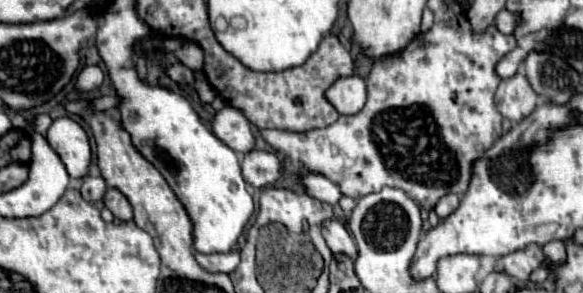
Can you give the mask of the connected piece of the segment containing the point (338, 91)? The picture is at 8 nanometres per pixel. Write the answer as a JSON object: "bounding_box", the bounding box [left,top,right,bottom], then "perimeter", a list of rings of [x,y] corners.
{"bounding_box":[324,74,366,116],"perimeter":[[[358,74],[344,76],[338,78],[324,96],[342,116],[358,114],[366,104],[366,82]]]}

